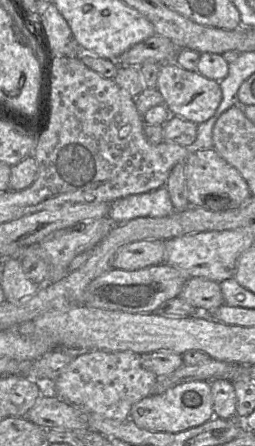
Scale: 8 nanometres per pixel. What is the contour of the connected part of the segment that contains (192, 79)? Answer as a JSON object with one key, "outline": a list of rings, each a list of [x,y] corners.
{"outline":[[[166,62],[160,65],[157,89],[163,97],[163,104],[173,115],[197,125],[210,119],[222,100],[219,81],[202,76],[197,71],[186,70],[175,62]]]}

